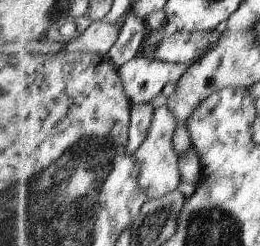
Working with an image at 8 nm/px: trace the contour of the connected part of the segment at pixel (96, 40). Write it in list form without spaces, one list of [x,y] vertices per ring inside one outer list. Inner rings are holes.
[[[125,17],[118,23],[93,22],[90,27],[77,39],[63,41],[63,46],[69,52],[88,52],[93,54],[108,54],[116,47],[122,33]]]

